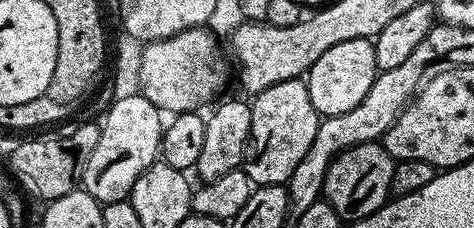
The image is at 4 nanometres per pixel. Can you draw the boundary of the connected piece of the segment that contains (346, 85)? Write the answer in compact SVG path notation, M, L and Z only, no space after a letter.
M369 38L346 39L342 43L334 43L330 51L322 51L322 55L318 55L315 63L308 68L306 80L310 103L314 103L321 118L346 115L346 111L362 103L362 98L366 91L370 91L370 83L374 83L377 72L374 44Z

